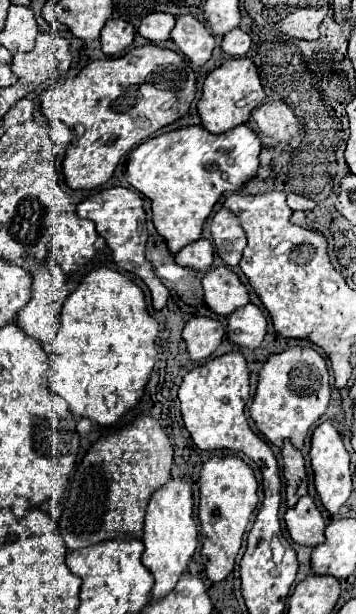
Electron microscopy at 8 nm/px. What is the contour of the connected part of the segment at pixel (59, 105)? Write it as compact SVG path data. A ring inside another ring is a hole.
M154 44L132 48L130 52L126 52L120 58L96 60L96 62L88 64L76 78L62 80L60 86L52 84L40 96L40 100L42 100L40 108L42 108L44 116L50 122L62 122L68 126L82 124L86 128L84 136L74 146L66 148L66 158L64 158L66 184L72 190L94 190L94 188L106 184L112 178L120 158L128 150L132 150L136 144L148 140L156 130L170 126L172 122L182 118L188 112L194 96L196 96L196 74L192 72L190 64L174 50L154 46ZM172 98L176 98L174 106L170 110L160 110L160 106Z

